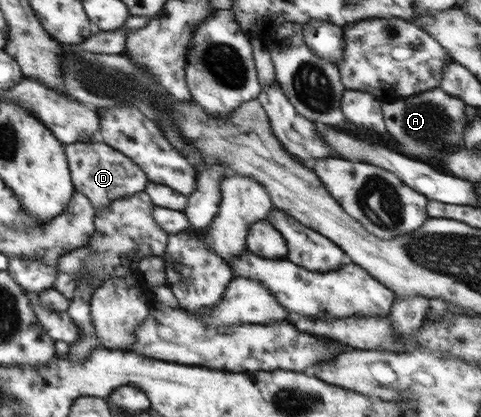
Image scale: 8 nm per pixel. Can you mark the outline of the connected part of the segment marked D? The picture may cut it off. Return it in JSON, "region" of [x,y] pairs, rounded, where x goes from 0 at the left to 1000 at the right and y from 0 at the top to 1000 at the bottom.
{"region":[[[160,341],[143,345],[143,388],[152,388],[152,427],[160,427],[160,460],[183,470],[200,504],[218,501],[241,477],[301,458],[314,432],[287,391],[225,343]]]}

